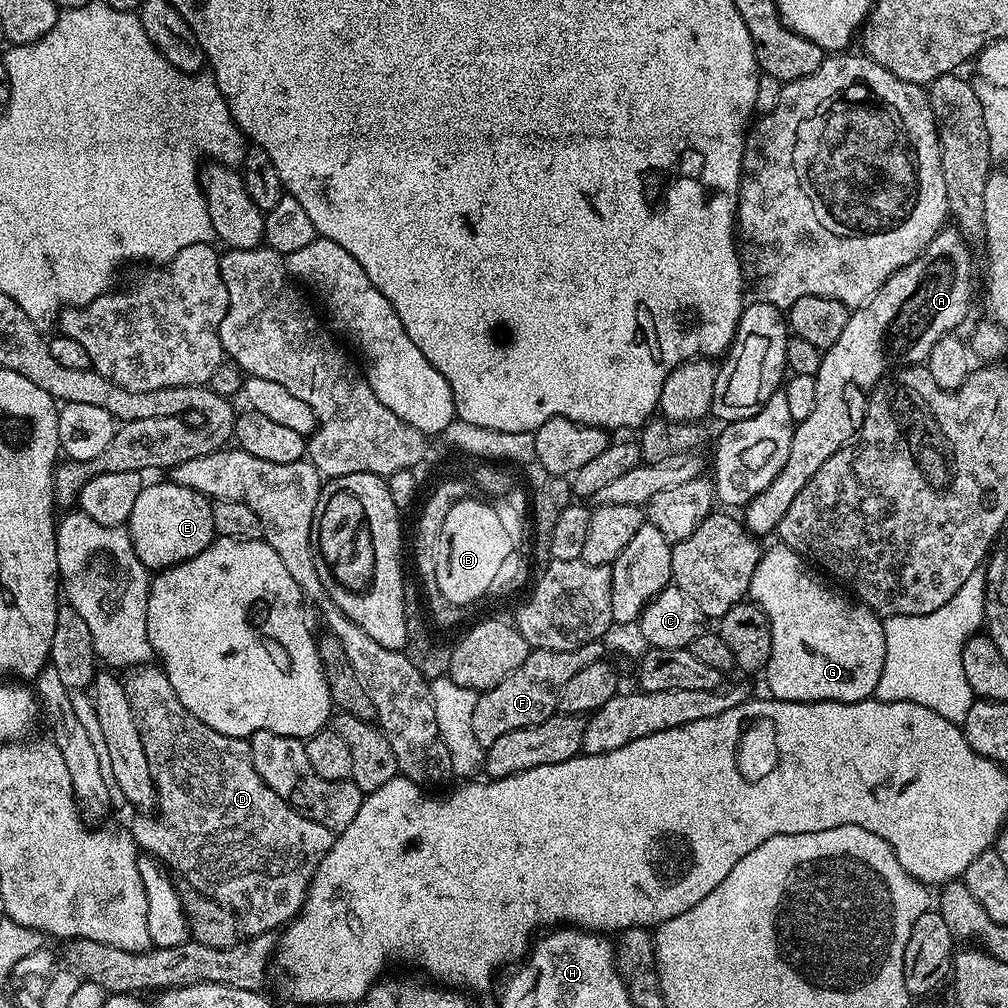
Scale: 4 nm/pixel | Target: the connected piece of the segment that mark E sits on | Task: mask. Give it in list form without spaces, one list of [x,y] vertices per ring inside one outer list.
[[[145,483],[126,523],[128,537],[144,567],[149,570],[173,568],[212,545],[216,536],[209,497],[181,484]]]

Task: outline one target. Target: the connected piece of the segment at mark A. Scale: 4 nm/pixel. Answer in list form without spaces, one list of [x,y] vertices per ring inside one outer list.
[[[945,226],[940,233],[922,250],[914,262],[889,278],[882,285],[880,292],[869,304],[855,309],[849,315],[846,327],[834,346],[830,346],[821,358],[821,366],[815,376],[818,395],[814,398],[814,411],[810,418],[795,425],[793,441],[790,442],[789,457],[777,477],[764,490],[753,497],[743,509],[742,523],[753,536],[764,538],[767,532],[775,533],[780,527],[790,502],[818,474],[822,462],[826,462],[835,452],[841,451],[848,439],[853,439],[859,425],[864,423],[864,414],[868,411],[868,398],[872,389],[884,379],[888,368],[888,356],[900,360],[901,365],[916,366],[927,361],[930,350],[938,338],[957,331],[956,327],[968,316],[968,307],[972,304],[972,252],[968,249],[969,241],[956,226]]]

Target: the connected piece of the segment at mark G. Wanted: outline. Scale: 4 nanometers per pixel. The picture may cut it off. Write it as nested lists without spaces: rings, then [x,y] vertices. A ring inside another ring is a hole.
[[[779,542],[773,544],[769,552],[767,549],[761,555],[754,570],[754,578],[748,587],[751,603],[760,605],[772,631],[772,653],[768,664],[762,669],[762,677],[764,676],[769,690],[772,691],[769,693],[777,700],[837,700],[843,704],[875,697],[878,678],[882,678],[882,666],[886,658],[881,617],[867,604],[861,604],[851,595],[843,591],[835,592],[834,589],[819,584],[812,577],[813,569],[799,552]]]

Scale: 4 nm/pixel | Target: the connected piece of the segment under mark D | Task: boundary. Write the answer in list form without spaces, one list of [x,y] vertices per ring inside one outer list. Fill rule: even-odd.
[[[154,664],[136,665],[123,673],[122,681],[126,690],[127,700],[130,702],[132,713],[135,716],[135,724],[138,726],[139,737],[142,738],[142,750],[146,750],[146,762],[150,762],[152,781],[166,782],[168,784],[170,782],[170,776],[176,774],[176,782],[182,782],[180,784],[180,788],[182,788],[180,790],[180,798],[186,794],[188,808],[192,804],[192,808],[198,810],[198,824],[155,824],[155,822],[152,824],[140,824],[133,819],[130,824],[130,831],[132,839],[136,842],[137,849],[144,851],[145,848],[148,851],[145,853],[149,857],[163,862],[173,873],[180,872],[176,873],[179,879],[190,882],[190,886],[194,890],[205,892],[207,896],[215,896],[220,903],[227,904],[237,914],[248,912],[248,928],[246,924],[248,936],[257,936],[263,932],[276,932],[281,926],[287,925],[300,912],[300,907],[304,904],[304,899],[308,896],[308,888],[312,884],[314,874],[318,870],[322,858],[326,858],[326,854],[332,848],[334,839],[332,831],[326,826],[322,826],[318,822],[306,818],[300,812],[296,811],[295,808],[289,806],[285,800],[278,798],[278,794],[274,794],[274,790],[270,790],[270,786],[266,786],[266,782],[262,782],[262,778],[258,778],[258,770],[254,770],[254,762],[252,761],[252,746],[247,739],[220,734],[216,730],[211,730],[200,719],[194,718],[178,702],[178,696],[175,694],[174,688],[170,685],[170,680],[166,678],[161,667]]]

